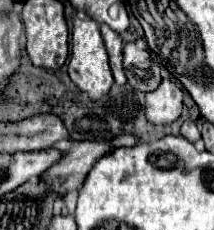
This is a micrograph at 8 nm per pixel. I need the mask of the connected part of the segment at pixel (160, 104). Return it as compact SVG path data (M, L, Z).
M164 78L162 84L146 94L146 116L152 124L170 124L182 112L182 88L172 80Z

